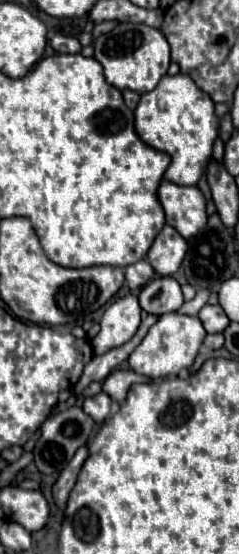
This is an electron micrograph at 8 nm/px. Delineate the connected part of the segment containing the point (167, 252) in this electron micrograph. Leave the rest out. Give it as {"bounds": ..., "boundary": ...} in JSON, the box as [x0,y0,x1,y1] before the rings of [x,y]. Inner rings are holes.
{"bounds":[146,225,188,275],"boundary":[[[164,225],[164,229],[156,235],[154,243],[150,245],[146,259],[156,275],[172,275],[180,267],[186,251],[188,245],[180,237],[180,233],[174,227]]]}

